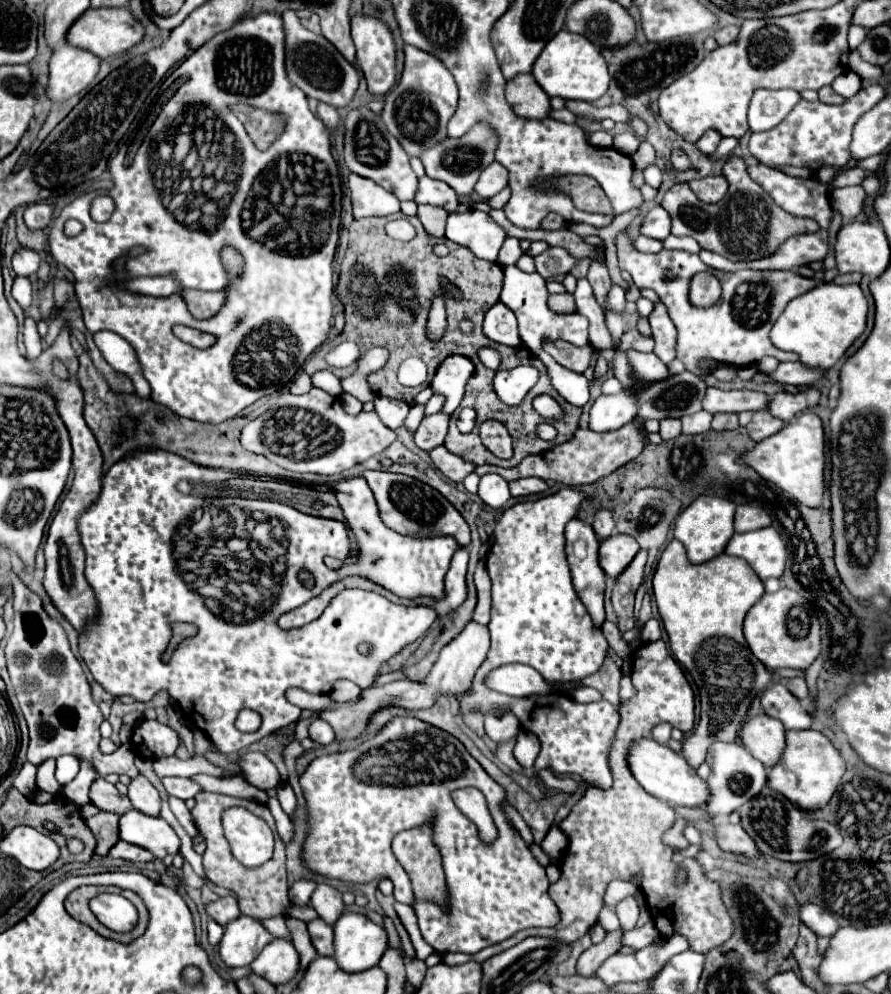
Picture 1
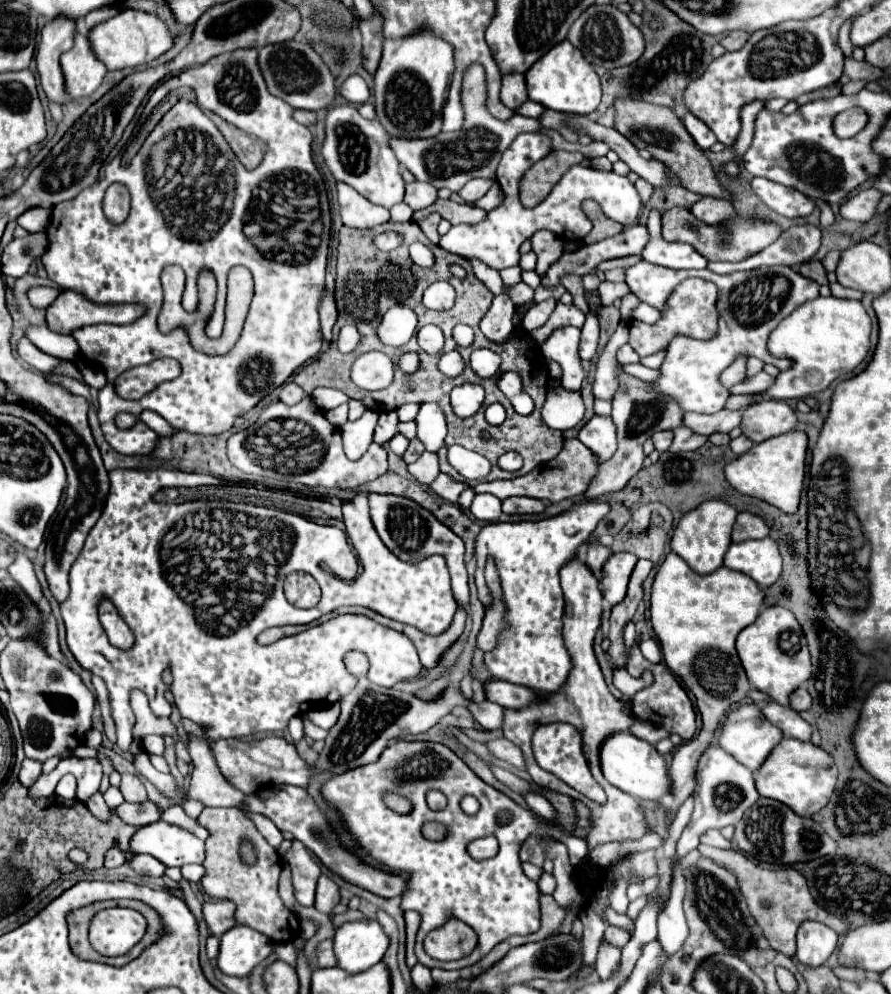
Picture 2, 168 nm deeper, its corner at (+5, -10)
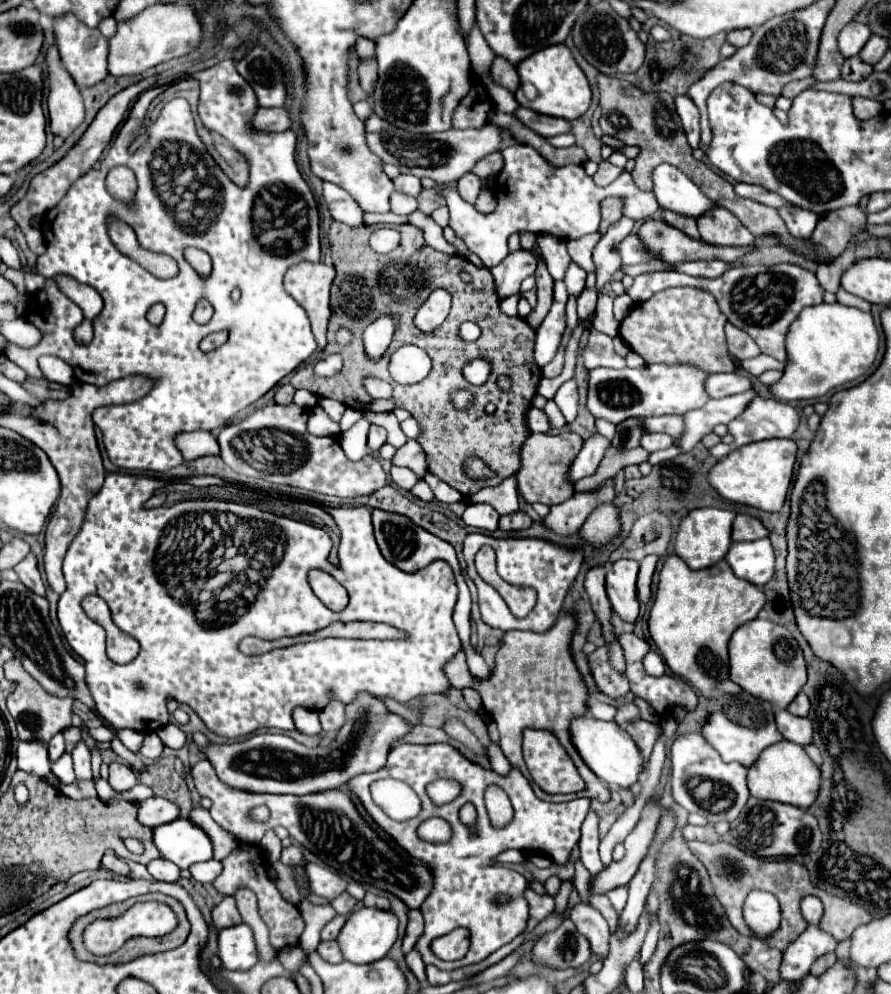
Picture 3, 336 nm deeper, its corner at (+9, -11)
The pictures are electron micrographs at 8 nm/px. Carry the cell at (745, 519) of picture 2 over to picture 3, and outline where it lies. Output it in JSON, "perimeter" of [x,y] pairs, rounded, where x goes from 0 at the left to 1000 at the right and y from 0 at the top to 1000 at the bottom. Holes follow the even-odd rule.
{"perimeter":[[[828,517],[822,529],[822,543],[831,545],[831,543],[851,543],[851,541],[860,541],[862,533],[855,529],[853,523],[848,523],[846,519],[840,517]]]}

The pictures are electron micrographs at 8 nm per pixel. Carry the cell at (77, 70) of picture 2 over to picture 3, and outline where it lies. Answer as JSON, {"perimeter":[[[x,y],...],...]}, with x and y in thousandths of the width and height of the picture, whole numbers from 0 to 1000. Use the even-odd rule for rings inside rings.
{"perimeter":[[[72,16],[72,18],[61,20],[61,36],[63,36],[63,44],[65,44],[65,50],[67,50],[70,64],[90,89],[105,87],[121,76],[121,70],[119,70],[121,40],[110,30],[94,26],[92,22],[85,20],[85,16]]]}

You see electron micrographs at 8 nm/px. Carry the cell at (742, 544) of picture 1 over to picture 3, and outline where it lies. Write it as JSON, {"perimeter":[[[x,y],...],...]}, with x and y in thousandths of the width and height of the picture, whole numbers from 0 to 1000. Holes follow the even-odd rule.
{"perimeter":[[[862,541],[844,545],[822,545],[815,565],[828,581],[857,590],[869,579],[869,553]]]}

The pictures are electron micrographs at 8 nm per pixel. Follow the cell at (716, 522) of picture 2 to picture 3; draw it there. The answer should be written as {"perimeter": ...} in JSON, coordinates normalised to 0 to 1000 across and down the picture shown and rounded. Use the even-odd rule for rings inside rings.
{"perimeter":[[[781,511],[770,521],[763,523],[761,537],[756,543],[756,555],[763,559],[777,573],[797,571],[804,565],[813,563],[817,551],[819,551],[819,533],[822,525],[826,521],[826,515],[822,513],[808,513],[808,511]]]}

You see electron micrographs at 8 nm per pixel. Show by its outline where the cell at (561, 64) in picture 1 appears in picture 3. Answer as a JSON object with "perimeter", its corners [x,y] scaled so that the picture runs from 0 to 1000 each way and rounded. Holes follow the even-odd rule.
{"perimeter":[[[624,44],[624,46],[599,52],[590,60],[586,60],[586,64],[581,64],[579,70],[584,74],[586,85],[577,97],[588,109],[595,109],[604,115],[646,121],[649,117],[653,117],[660,111],[660,107],[664,103],[664,91],[662,91],[660,78],[653,72],[653,68],[646,64],[644,56],[635,44]]]}

